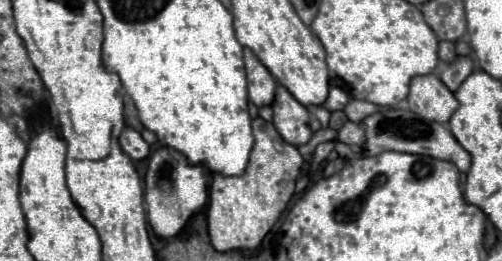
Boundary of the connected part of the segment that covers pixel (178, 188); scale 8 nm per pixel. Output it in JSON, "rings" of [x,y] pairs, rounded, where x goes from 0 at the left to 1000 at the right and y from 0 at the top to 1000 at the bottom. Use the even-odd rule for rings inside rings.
{"rings":[[[333,563],[309,579],[297,602],[293,663],[289,663],[289,785],[293,839],[313,908],[341,916],[357,900],[369,854],[396,816],[412,778],[412,709],[416,709],[416,648],[408,632],[376,632],[357,586],[345,594]]]}

